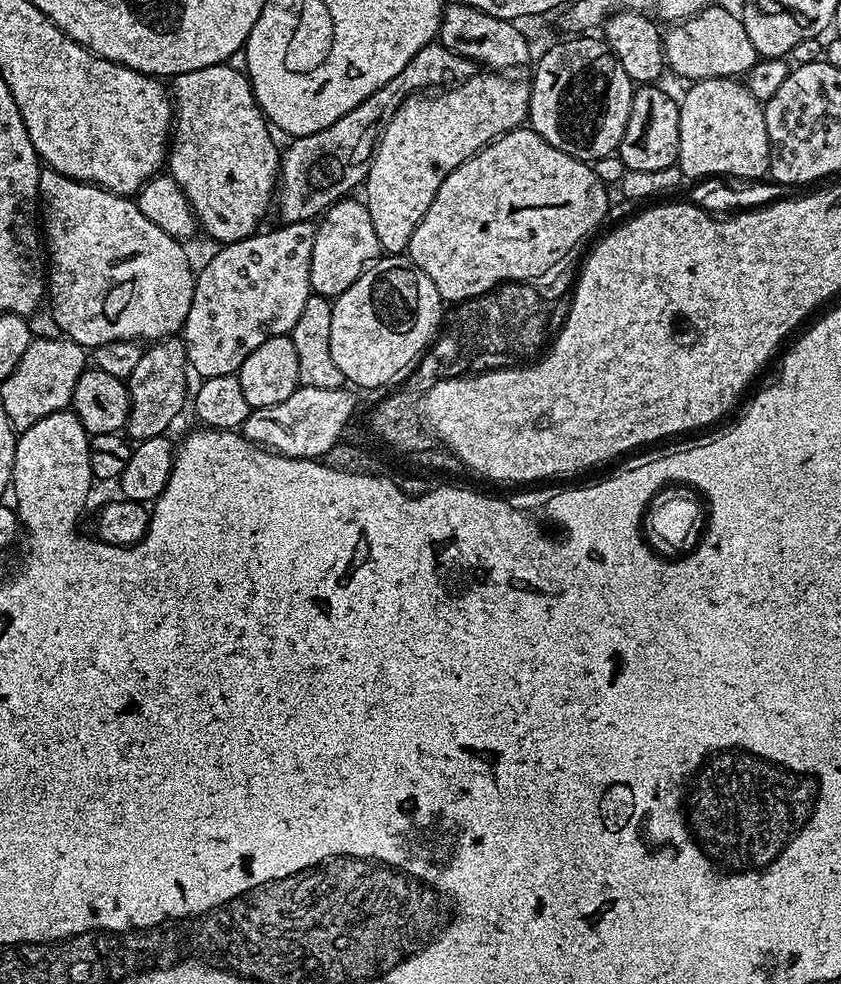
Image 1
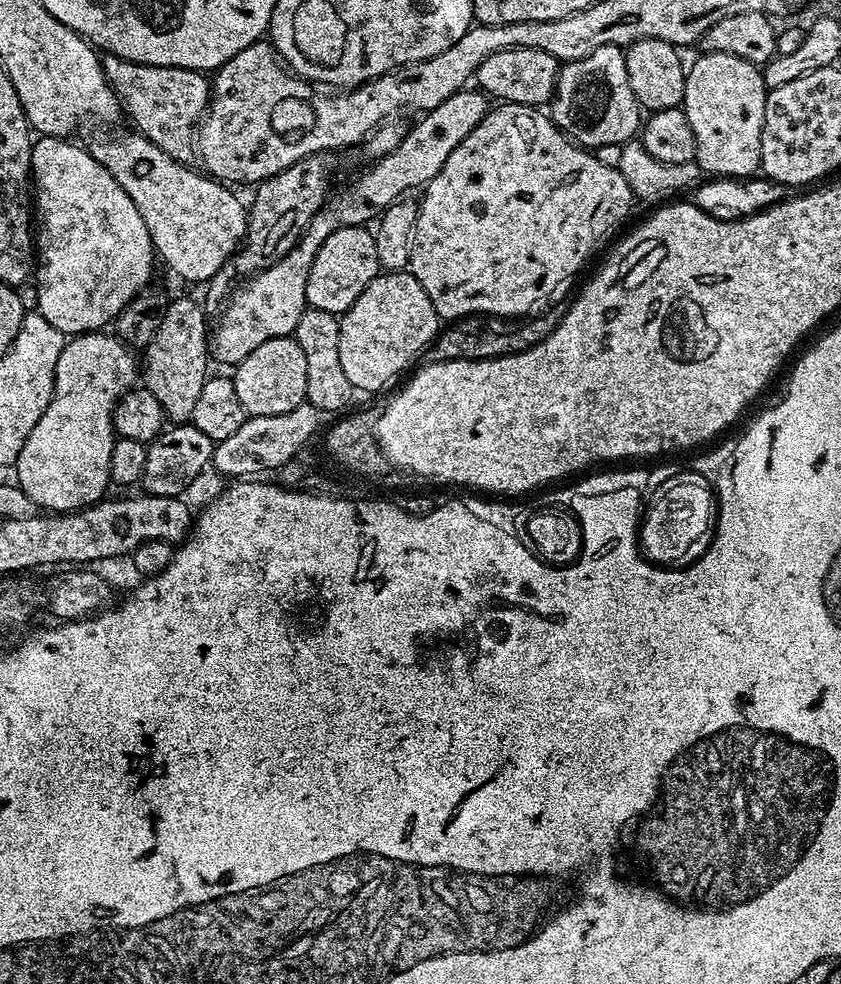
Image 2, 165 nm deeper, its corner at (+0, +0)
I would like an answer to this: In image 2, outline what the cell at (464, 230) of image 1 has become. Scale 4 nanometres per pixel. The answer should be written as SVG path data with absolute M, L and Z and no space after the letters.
M501 103L496 107L484 115L482 122L478 122L478 126L474 126L474 130L466 134L466 138L462 138L462 142L452 151L450 158L446 158L442 170L438 170L436 177L423 189L424 197L418 200L416 229L412 235L408 268L412 275L418 278L422 290L426 290L434 306L436 315L444 322L477 314L523 317L533 309L531 307L534 304L546 299L559 284L570 279L591 258L592 251L599 246L604 236L627 218L628 211L631 210L632 204L634 205L632 190L626 178L622 178L620 169L602 166L602 162L598 162L598 158L588 148L581 147L569 139L552 121L547 111L531 104Z

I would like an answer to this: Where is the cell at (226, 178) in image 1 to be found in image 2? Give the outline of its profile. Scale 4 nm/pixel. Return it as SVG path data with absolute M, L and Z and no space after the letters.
M105 55L102 60L102 70L108 79L108 87L116 92L123 111L133 120L135 131L145 136L154 146L158 146L170 158L180 163L191 163L196 156L194 133L208 107L210 99L210 80L203 71L194 68L167 68L166 66L150 66L123 60L117 56Z

